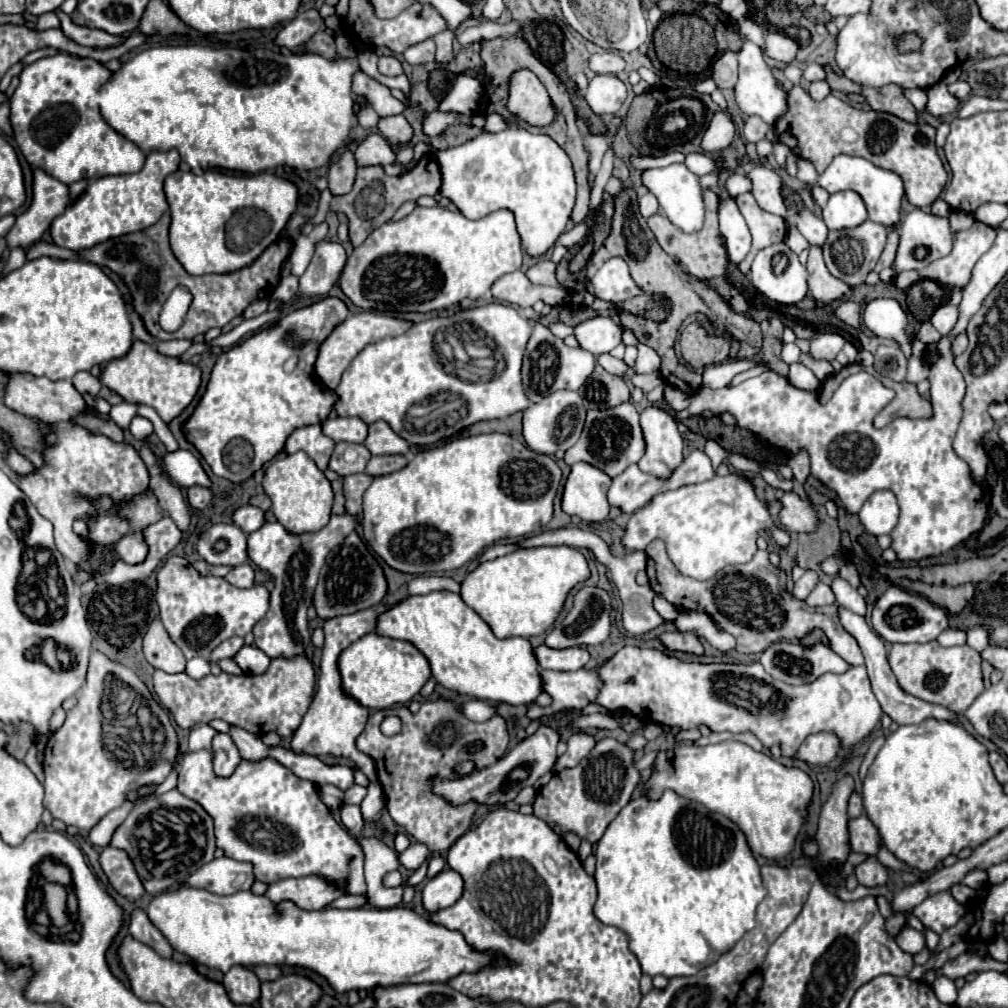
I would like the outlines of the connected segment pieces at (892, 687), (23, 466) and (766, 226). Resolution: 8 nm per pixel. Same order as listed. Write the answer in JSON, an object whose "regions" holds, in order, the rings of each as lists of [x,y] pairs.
{"regions":[[[[837,603],[837,615],[839,615],[839,621],[841,621],[843,629],[845,629],[847,633],[851,633],[851,635],[857,639],[859,647],[863,649],[865,665],[867,665],[867,673],[869,673],[869,681],[871,681],[873,693],[875,693],[875,697],[877,697],[877,701],[879,701],[883,713],[887,713],[897,725],[923,723],[923,721],[929,719],[929,717],[933,717],[933,719],[937,719],[937,721],[949,721],[949,723],[959,725],[955,711],[951,711],[951,709],[947,709],[947,707],[941,707],[941,705],[933,705],[933,703],[921,701],[921,699],[917,699],[917,697],[905,693],[905,691],[899,687],[897,679],[895,679],[895,675],[893,675],[893,671],[891,671],[891,667],[889,667],[887,651],[885,651],[883,639],[881,639],[873,629],[869,629],[865,617],[861,617],[861,615],[857,615],[857,613],[853,613],[853,611],[849,611],[847,607],[843,607],[843,605],[839,605],[839,603]]],[[[9,449],[9,453],[7,453],[7,465],[9,465],[11,471],[15,471],[15,473],[19,473],[19,475],[31,473],[31,469],[35,469],[35,465],[31,465],[27,459],[23,459],[23,457],[21,457],[17,451],[13,451],[13,449]]],[[[751,193],[739,195],[737,207],[739,207],[741,215],[745,217],[745,221],[749,225],[749,231],[751,231],[751,237],[753,237],[753,245],[751,245],[749,255],[737,265],[739,271],[743,275],[747,275],[749,267],[751,267],[751,261],[757,255],[759,249],[769,247],[773,243],[781,243],[785,239],[785,221],[783,221],[783,217],[777,217],[777,215],[771,215],[771,213],[759,209],[759,205],[755,203]]]]}

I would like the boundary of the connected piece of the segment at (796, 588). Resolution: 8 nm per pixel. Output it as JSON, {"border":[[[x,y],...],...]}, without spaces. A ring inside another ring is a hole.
{"border":[[[809,571],[809,575],[803,575],[799,581],[795,581],[795,585],[793,585],[793,595],[795,595],[797,599],[805,599],[805,597],[809,595],[809,591],[815,587],[815,583],[817,583],[817,575]]]}

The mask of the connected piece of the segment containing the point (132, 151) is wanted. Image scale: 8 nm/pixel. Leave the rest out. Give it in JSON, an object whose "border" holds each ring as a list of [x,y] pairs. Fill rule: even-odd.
{"border":[[[57,53],[53,57],[43,57],[31,65],[27,65],[19,75],[19,85],[11,95],[11,125],[15,133],[15,141],[25,155],[25,159],[33,167],[41,167],[55,179],[71,185],[79,179],[99,179],[107,175],[123,175],[123,173],[137,173],[143,167],[145,153],[115,129],[111,129],[99,111],[97,103],[87,103],[103,83],[109,83],[113,71],[107,69],[103,63],[85,57],[73,57],[69,53]]]}

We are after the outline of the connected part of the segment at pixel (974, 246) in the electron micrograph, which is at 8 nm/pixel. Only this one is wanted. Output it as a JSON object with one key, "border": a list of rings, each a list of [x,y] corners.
{"border":[[[975,221],[975,225],[971,229],[965,229],[965,231],[959,231],[955,233],[955,245],[953,245],[953,251],[939,259],[939,261],[933,261],[927,269],[919,269],[919,271],[901,271],[897,277],[895,277],[895,287],[897,289],[909,289],[915,281],[921,281],[921,279],[931,279],[931,281],[939,281],[939,285],[947,287],[947,289],[963,289],[971,277],[971,269],[975,267],[975,263],[979,261],[979,257],[989,251],[989,247],[993,245],[995,241],[995,235],[997,231],[985,223],[979,223]]]}

